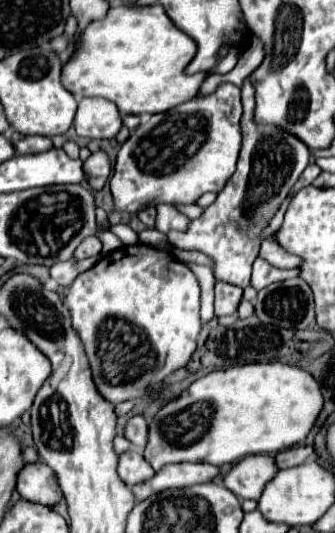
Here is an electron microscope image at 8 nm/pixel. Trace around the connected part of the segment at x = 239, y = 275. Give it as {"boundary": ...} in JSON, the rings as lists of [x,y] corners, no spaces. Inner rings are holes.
{"boundary":[[[246,78],[242,86],[244,114],[242,126],[242,148],[232,180],[218,194],[216,202],[210,204],[198,220],[192,220],[186,232],[168,232],[168,242],[174,248],[200,250],[214,258],[214,276],[240,288],[250,286],[252,262],[256,260],[262,244],[262,232],[268,228],[274,214],[290,194],[292,186],[308,166],[310,150],[292,134],[270,126],[256,126],[252,122],[254,110],[254,88]]]}

